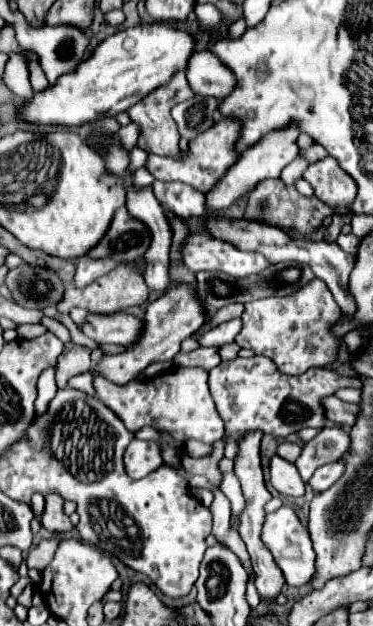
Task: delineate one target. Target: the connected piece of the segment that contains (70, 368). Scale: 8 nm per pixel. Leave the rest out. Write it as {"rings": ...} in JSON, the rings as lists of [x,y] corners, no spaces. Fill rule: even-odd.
{"rings":[[[74,342],[64,344],[62,356],[58,356],[58,366],[56,366],[56,384],[58,388],[64,388],[68,378],[80,372],[90,370],[90,348],[78,346]]]}

